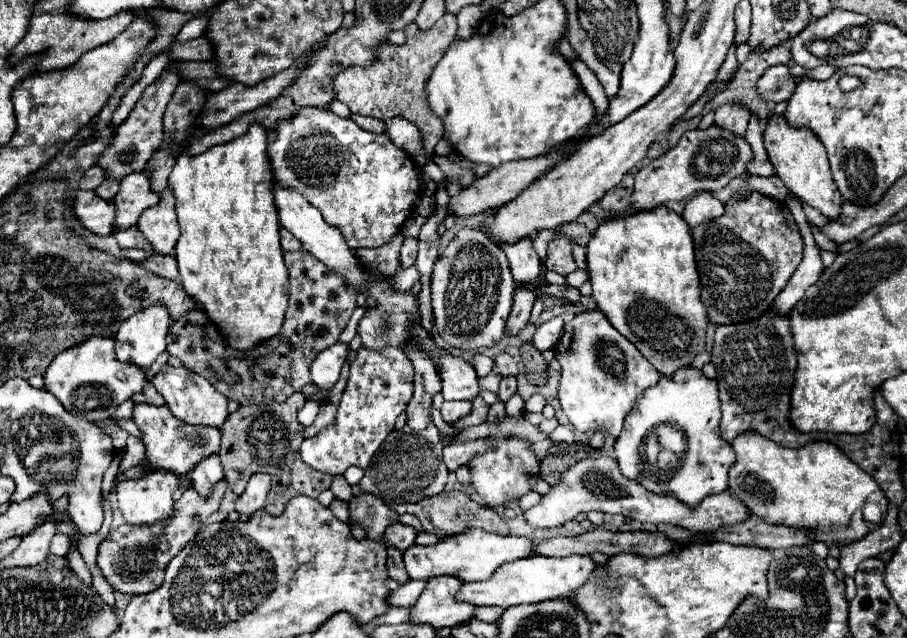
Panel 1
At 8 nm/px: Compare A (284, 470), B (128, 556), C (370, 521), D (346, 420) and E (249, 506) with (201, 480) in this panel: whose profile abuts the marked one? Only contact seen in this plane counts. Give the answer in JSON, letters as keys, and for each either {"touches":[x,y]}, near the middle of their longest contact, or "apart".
{"A":{"touches":[221,465]},"B":{"touches":[212,490]},"C":"apart","D":"apart","E":"apart"}

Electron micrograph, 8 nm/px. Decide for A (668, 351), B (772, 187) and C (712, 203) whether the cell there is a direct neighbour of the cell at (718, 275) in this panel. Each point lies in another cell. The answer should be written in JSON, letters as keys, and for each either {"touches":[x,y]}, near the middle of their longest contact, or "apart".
{"A":{"touches":[699,275]},"B":{"touches":[763,195]},"C":{"touches":[710,219]}}

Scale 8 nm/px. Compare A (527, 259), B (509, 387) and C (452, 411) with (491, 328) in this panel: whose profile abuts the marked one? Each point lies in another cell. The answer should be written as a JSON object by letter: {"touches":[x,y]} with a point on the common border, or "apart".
{"A":{"touches":[508,264]},"B":"apart","C":"apart"}

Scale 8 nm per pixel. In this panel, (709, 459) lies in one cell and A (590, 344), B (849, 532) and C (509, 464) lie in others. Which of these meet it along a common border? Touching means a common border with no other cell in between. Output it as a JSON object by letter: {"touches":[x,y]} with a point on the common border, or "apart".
{"A":{"touches":[634,403]},"B":{"touches":[731,466]},"C":"apart"}

